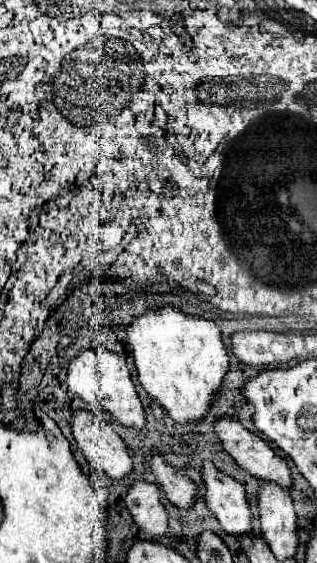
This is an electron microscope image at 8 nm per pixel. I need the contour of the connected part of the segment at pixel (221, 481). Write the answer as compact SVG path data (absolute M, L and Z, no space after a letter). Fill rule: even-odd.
M210 461L202 465L200 475L206 489L206 507L216 515L220 527L230 535L252 533L252 515L246 505L244 487L236 479L218 471Z

